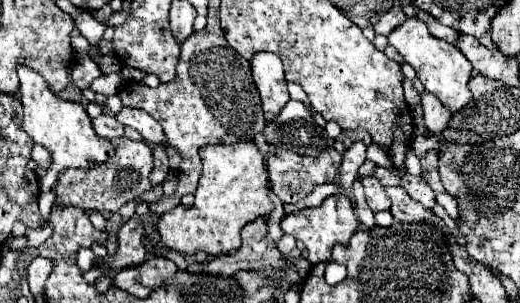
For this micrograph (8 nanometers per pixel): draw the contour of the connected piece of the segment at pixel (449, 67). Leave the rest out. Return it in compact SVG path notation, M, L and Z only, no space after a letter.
M409 17L387 39L389 39L389 45L393 45L403 55L403 59L415 69L419 81L425 85L425 91L433 93L451 113L459 111L473 99L473 95L467 87L473 65L467 61L467 57L455 45L433 37L427 31L427 25L423 21L419 21L417 17Z

